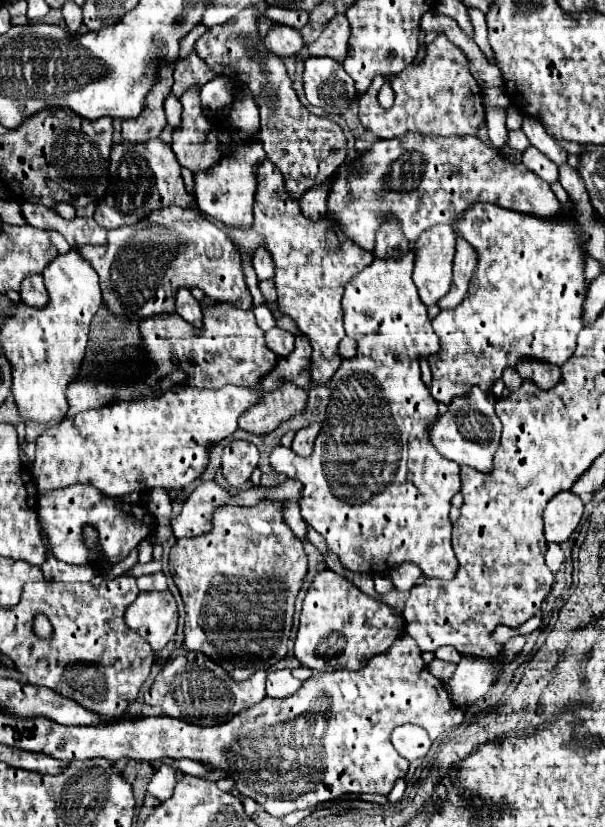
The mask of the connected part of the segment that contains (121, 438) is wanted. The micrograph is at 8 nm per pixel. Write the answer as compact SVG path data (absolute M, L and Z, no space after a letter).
M298 336L292 354L278 358L270 374L260 378L254 388L222 386L218 390L204 390L184 386L164 392L158 398L120 400L98 410L80 412L74 420L64 418L58 426L44 430L36 440L36 458L32 462L36 486L40 490L56 490L72 484L90 484L112 498L144 492L154 486L166 490L186 488L208 466L206 446L230 436L238 428L238 418L256 406L262 396L282 384L310 390L310 356L312 346L308 338Z

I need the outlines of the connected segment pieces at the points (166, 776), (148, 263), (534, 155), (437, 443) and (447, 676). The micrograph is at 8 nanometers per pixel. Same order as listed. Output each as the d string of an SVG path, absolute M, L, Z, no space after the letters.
M160 766L148 784L148 792L156 796L160 802L172 796L172 788L176 784L176 770L172 766Z
M170 206L168 210L156 210L134 226L122 226L118 230L112 230L104 246L86 244L80 246L78 252L98 272L102 288L102 306L110 314L132 314L138 320L146 320L158 314L172 314L176 302L174 296L178 288L194 288L194 286L198 286L206 296L210 296L216 302L232 304L242 310L250 310L252 306L252 296L242 272L240 252L226 238L224 230L206 220L204 214L200 214L198 210L178 210L178 220L176 220L176 206Z
M530 146L522 154L522 164L528 170L532 170L534 174L538 174L546 182L554 182L558 178L558 166L550 158L546 158L544 154L540 154L540 150L536 150L534 146Z
M476 386L460 398L454 398L444 414L438 414L438 418L430 426L430 442L432 446L446 456L448 460L456 464L468 464L480 472L492 470L492 458L496 452L496 446L500 442L500 430L502 424L498 416L494 414L494 400L496 396L492 392L484 392Z
M435 659L428 665L428 668L434 676L436 676L440 681L444 682L445 684L452 678L457 664L454 663L446 663L442 665L436 664L435 666Z

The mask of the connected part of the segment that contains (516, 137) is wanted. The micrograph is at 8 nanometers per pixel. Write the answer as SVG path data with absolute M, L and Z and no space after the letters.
M522 129L508 131L508 146L515 152L523 153L529 146L530 141Z

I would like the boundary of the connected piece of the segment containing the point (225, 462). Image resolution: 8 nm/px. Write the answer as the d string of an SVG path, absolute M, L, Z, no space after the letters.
M232 440L230 444L226 444L222 448L222 474L224 474L224 480L230 486L240 488L250 478L254 468L258 466L258 458L260 458L260 452L252 442Z

